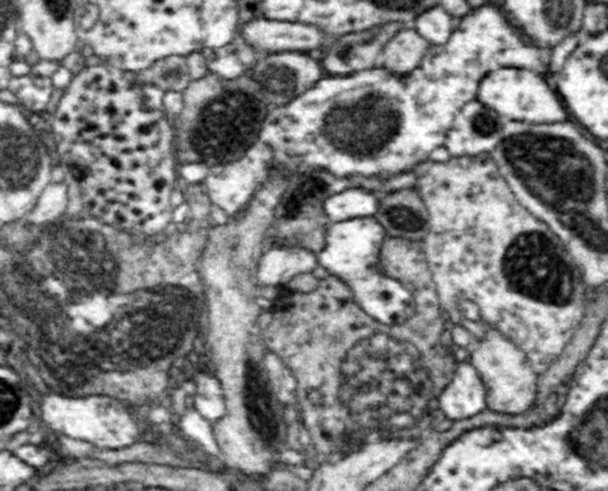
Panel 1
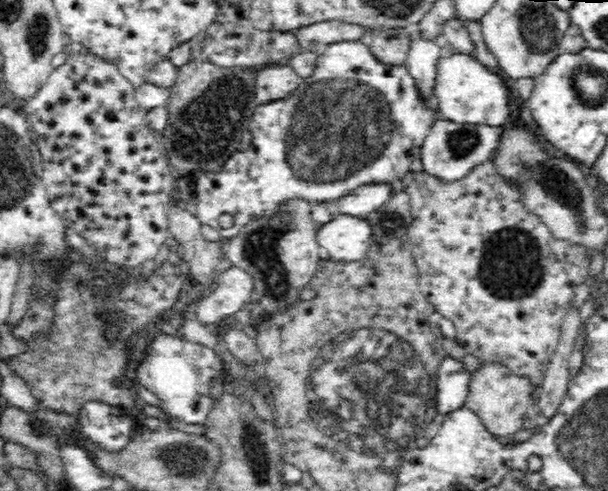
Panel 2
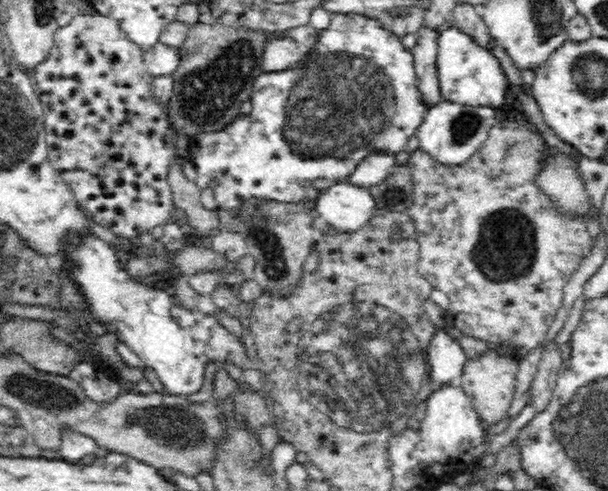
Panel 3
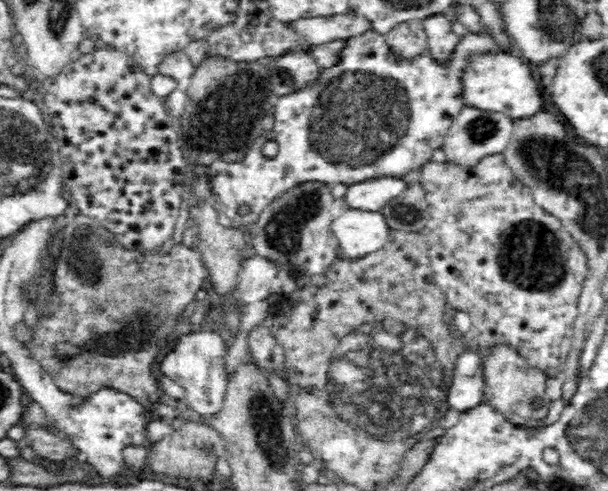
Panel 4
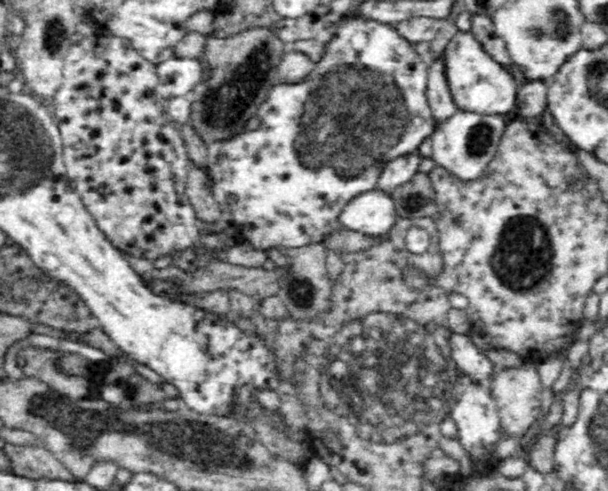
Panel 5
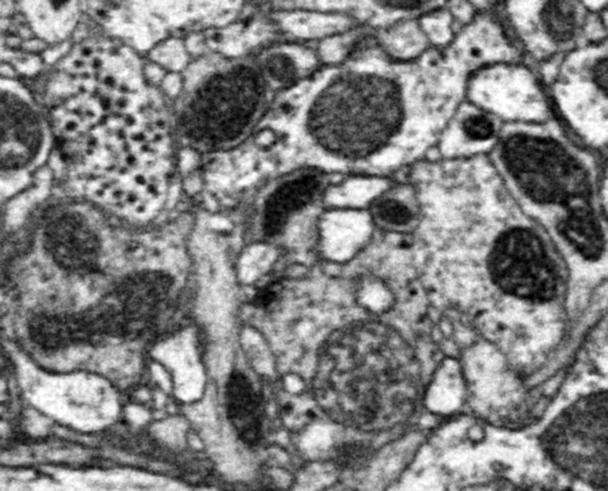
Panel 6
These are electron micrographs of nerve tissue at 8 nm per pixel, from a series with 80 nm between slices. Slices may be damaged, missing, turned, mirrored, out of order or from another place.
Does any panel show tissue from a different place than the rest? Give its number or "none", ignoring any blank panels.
none

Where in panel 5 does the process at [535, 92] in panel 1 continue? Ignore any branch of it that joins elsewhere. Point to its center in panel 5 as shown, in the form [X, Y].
[477, 84]

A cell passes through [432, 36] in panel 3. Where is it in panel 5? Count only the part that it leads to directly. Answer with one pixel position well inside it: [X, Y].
[437, 95]

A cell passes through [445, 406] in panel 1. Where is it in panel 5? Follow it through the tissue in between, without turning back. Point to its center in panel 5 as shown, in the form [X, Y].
[469, 360]

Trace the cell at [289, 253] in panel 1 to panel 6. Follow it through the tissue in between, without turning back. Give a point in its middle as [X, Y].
[255, 260]

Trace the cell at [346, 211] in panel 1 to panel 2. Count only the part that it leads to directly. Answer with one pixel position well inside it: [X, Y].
[372, 196]

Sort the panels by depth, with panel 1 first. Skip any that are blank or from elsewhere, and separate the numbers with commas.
1, 6, 4, 2, 3, 5

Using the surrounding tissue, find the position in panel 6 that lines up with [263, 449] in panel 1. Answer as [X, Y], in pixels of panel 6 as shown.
[241, 437]

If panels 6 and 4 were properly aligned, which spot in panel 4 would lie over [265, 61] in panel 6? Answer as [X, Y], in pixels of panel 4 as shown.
[267, 72]

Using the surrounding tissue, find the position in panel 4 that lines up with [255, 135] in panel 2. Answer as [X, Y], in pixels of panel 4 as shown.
[273, 123]

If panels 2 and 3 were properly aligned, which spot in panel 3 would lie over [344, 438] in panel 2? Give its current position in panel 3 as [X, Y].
[334, 413]

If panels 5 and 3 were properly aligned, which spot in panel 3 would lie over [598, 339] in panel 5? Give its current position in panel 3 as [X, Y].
[575, 335]

